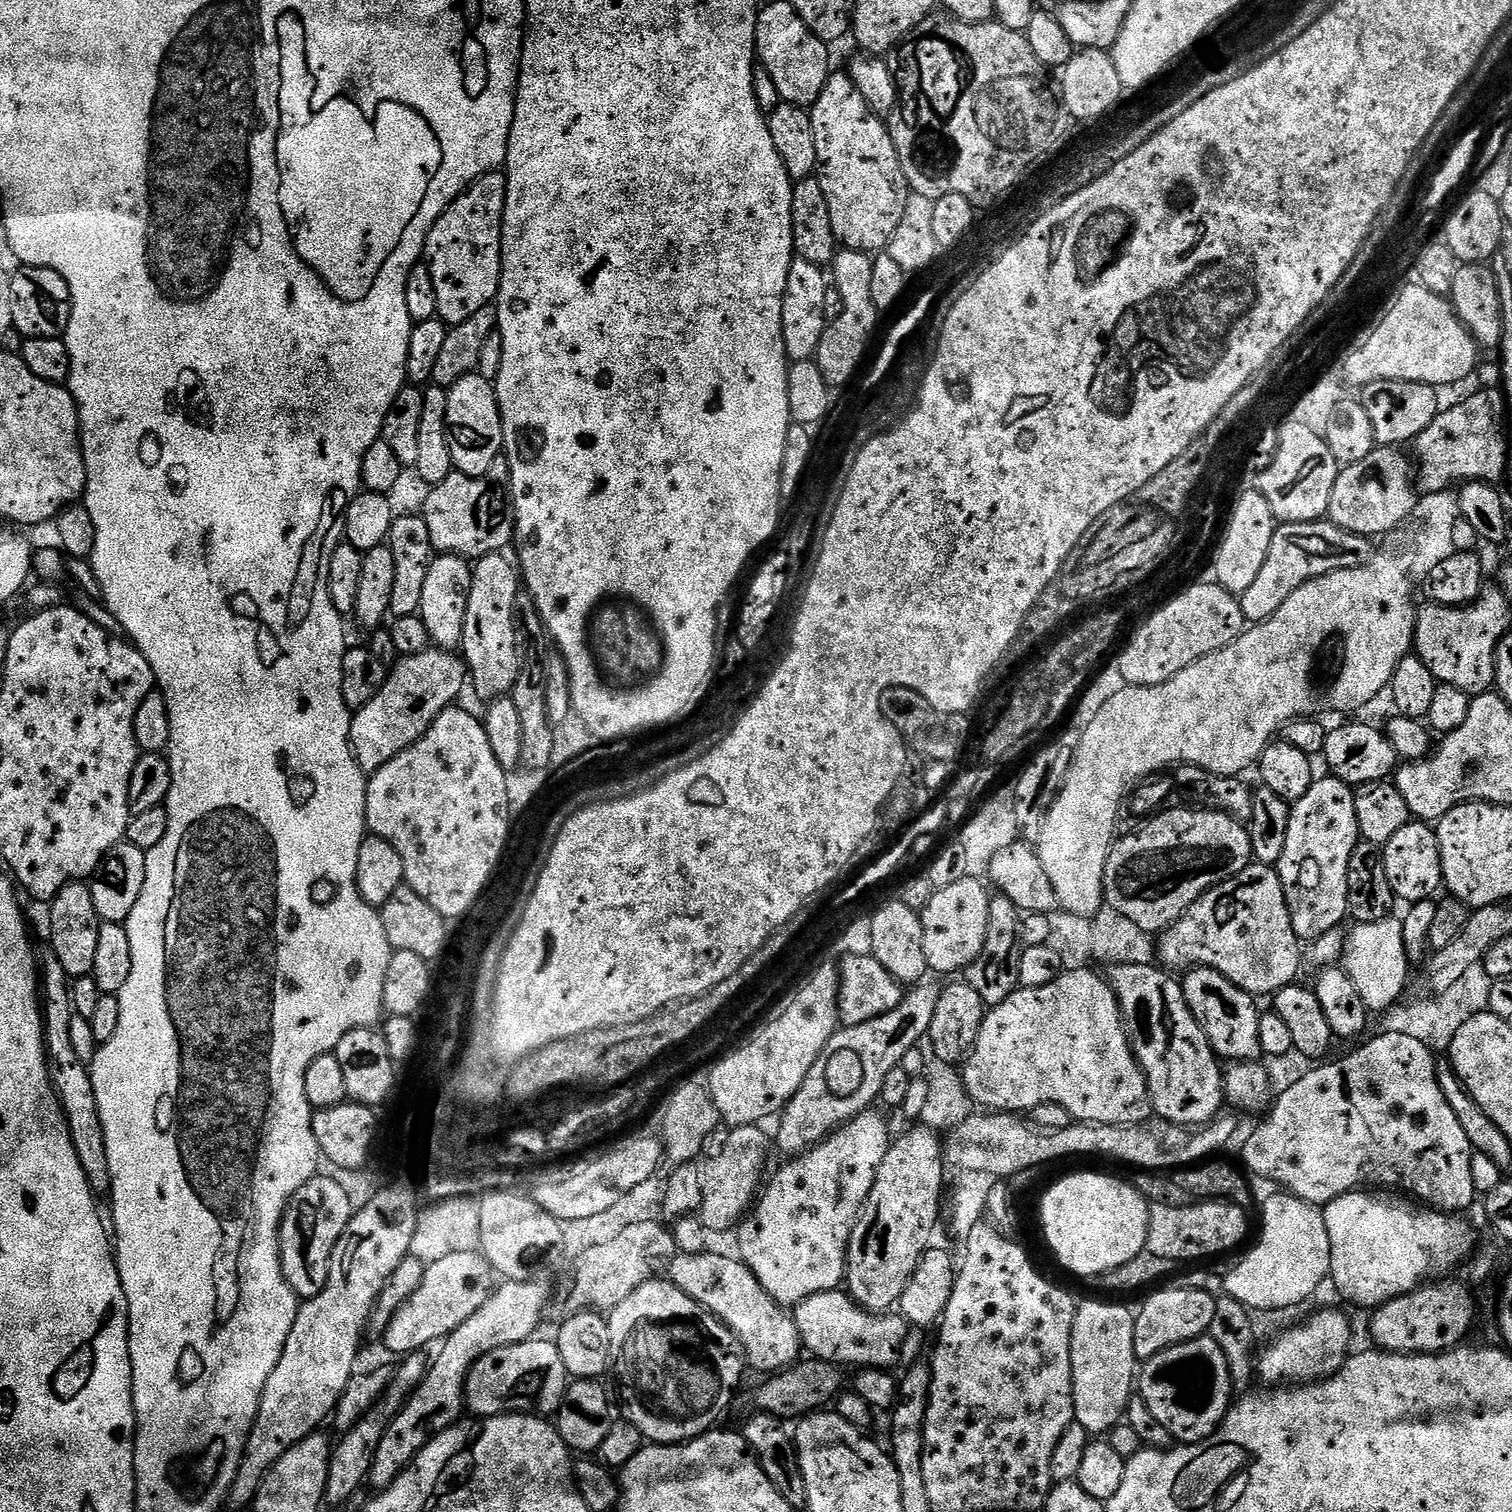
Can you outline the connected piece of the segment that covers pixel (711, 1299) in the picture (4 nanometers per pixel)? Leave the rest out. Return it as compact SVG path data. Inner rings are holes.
M705 1250L693 1256L673 1256L666 1272L667 1279L710 1314L717 1316L735 1334L751 1367L753 1364L763 1374L779 1374L792 1367L801 1359L802 1343L789 1309L766 1294L743 1260L735 1255L723 1256L712 1251Z

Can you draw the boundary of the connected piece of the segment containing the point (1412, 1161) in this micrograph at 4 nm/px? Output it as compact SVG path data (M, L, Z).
M1385 1031L1377 1035L1345 1060L1321 1063L1294 1086L1281 1091L1266 1120L1249 1134L1244 1144L1243 1167L1253 1177L1273 1180L1281 1184L1281 1189L1317 1206L1328 1205L1342 1194L1365 1186L1385 1184L1388 1187L1385 1189L1411 1194L1417 1201L1439 1211L1463 1213L1463 1208L1478 1199L1472 1169L1473 1147L1470 1138L1466 1138L1466 1130L1462 1130L1462 1122L1454 1118L1446 1094L1442 1094L1436 1077L1437 1057L1409 1035Z

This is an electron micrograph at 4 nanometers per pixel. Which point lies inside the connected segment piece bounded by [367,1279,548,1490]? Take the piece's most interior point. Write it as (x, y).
(511, 1315)

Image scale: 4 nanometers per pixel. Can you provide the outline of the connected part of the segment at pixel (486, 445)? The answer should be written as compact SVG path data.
M482 375L463 376L448 393L448 445L452 451L452 467L463 476L484 478L504 452L504 422L496 386Z

